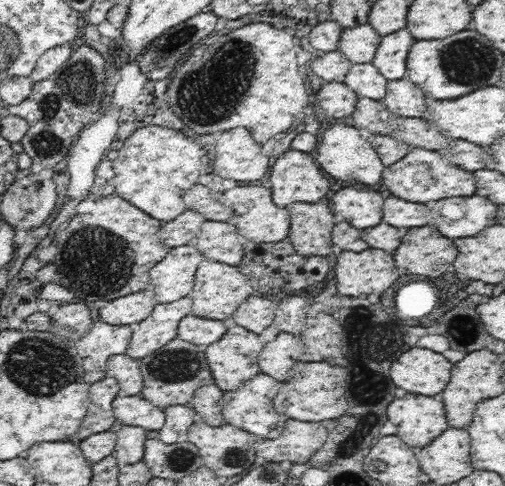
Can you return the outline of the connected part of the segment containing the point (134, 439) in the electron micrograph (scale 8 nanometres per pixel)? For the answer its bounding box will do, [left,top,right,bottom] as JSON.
[112,425,147,465]

